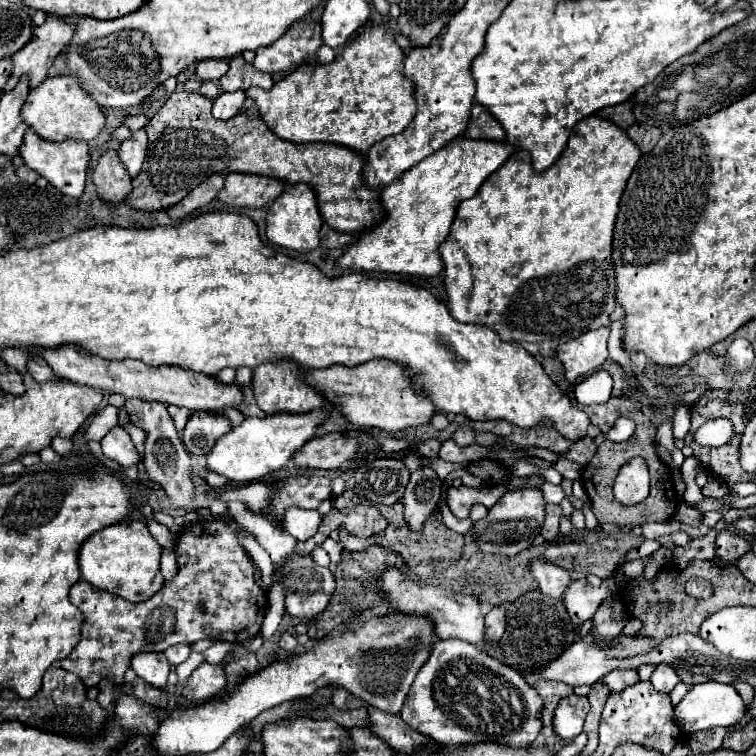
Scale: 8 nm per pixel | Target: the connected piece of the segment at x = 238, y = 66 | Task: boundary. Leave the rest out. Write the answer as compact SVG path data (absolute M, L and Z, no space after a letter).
M234 56L230 60L230 70L220 78L220 86L226 92L248 90L250 86L258 86L258 88L270 90L274 86L274 80L272 80L270 74L254 70L254 66L248 64L242 56Z

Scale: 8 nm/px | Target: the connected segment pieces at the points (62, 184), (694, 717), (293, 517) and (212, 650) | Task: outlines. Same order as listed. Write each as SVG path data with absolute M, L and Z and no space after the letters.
M28 130L26 136L24 136L24 142L20 146L20 156L24 158L28 168L32 168L40 176L44 176L64 196L70 196L70 198L82 196L84 184L86 184L86 170L88 170L88 164L90 164L90 150L88 150L86 142L64 140L60 144L54 144L54 142L38 138L34 132Z
M712 680L712 682L692 686L690 692L684 696L684 700L674 708L674 718L676 718L676 724L680 724L680 728L686 734L694 734L698 730L708 730L714 726L732 726L744 716L744 712L746 708L736 688L730 684Z
M288 508L284 514L284 530L292 534L298 542L310 540L318 526L322 524L322 516L318 510L302 510L302 508Z
M214 642L214 646L210 646L208 650L204 650L206 662L222 664L224 658L226 658L226 654L228 654L228 650L230 650L230 646L232 646L232 644L228 644L228 642Z

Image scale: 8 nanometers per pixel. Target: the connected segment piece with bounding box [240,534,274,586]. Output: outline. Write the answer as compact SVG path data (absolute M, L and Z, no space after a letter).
M240 534L240 540L242 544L246 546L246 550L250 552L252 560L258 564L260 572L262 572L262 582L266 586L272 586L274 584L274 566L272 566L272 560L268 556L268 552L256 542L254 536L246 536L246 534Z

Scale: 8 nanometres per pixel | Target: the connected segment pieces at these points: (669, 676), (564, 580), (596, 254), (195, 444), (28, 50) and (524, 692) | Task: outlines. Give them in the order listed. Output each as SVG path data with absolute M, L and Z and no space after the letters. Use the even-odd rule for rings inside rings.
M660 664L660 666L654 668L654 672L652 672L652 676L650 676L650 682L652 682L652 686L654 686L658 692L670 694L670 692L674 690L674 686L680 682L680 678L676 676L674 668L670 668L670 666L666 666L666 664Z
M538 558L532 562L532 574L538 580L540 592L544 592L546 596L552 596L554 600L564 600L562 598L564 588L568 588L568 584L572 582L572 574L568 570Z
M588 116L584 120L580 120L580 124L574 128L566 150L560 154L560 158L556 160L556 164L552 164L548 170L544 172L534 172L532 164L530 164L530 156L524 150L512 152L510 158L502 164L502 168L498 168L478 190L478 194L474 198L462 200L456 212L456 220L452 222L450 228L450 236L440 244L440 258L444 262L444 288L448 294L448 310L450 314L458 320L458 322L474 322L474 324L482 324L492 328L500 340L504 342L516 342L516 344L532 344L532 348L526 348L532 356L554 356L554 350L572 340L578 338L580 334L600 328L600 326L608 326L610 320L610 312L616 306L614 300L614 278L616 272L612 268L612 230L614 230L614 220L618 214L618 202L620 196L624 192L626 180L630 178L636 162L640 158L640 150L636 148L636 144L632 140L628 140L626 132L620 130L618 126L614 126L608 120L602 120L598 116ZM580 264L586 264L586 270L574 270Z
M194 412L188 420L182 442L194 456L206 456L216 440L230 430L230 422L226 416L216 416L208 412Z
M50 14L48 20L36 28L34 38L24 46L20 52L12 56L12 74L2 88L2 92L12 90L20 76L28 74L30 82L28 88L36 88L44 78L48 68L52 66L52 60L64 50L64 46L70 42L74 34L74 26L66 24L60 16Z
M440 640L430 652L430 658L420 668L410 694L404 702L404 722L432 736L440 746L474 746L484 740L504 744L510 748L528 748L536 740L542 720L540 720L542 700L538 692L510 666L498 662L496 658L480 652L474 644L464 640Z

